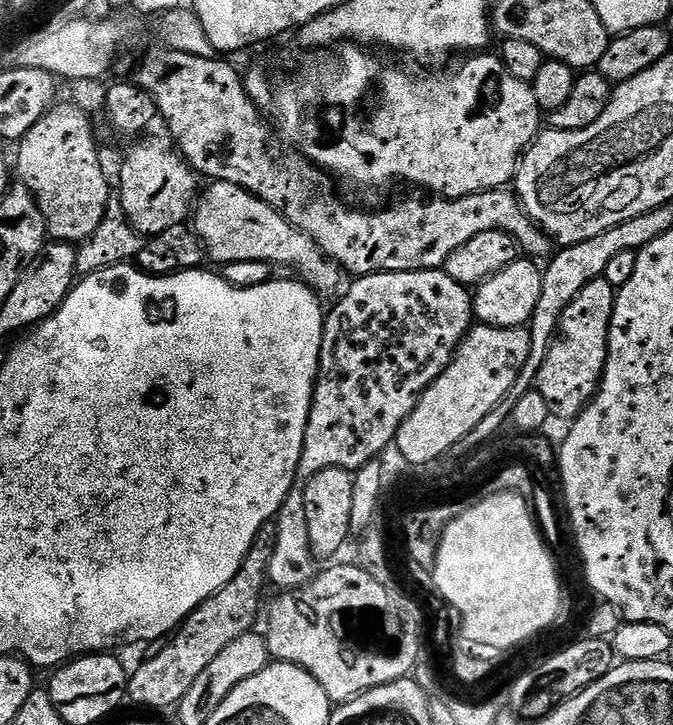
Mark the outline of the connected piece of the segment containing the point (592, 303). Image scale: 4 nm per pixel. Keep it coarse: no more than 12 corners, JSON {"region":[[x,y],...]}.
{"region":[[591,280],[534,385],[575,420],[600,386],[617,289]]}

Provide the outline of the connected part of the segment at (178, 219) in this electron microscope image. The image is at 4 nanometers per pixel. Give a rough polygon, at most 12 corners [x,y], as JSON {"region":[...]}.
{"region":[[171,139],[132,149],[118,199],[151,238],[185,223],[197,173]]}

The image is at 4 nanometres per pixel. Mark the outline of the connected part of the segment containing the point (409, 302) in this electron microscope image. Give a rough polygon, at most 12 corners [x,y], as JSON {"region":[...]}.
{"region":[[443,270],[324,317],[301,481],[395,445],[474,324]]}

